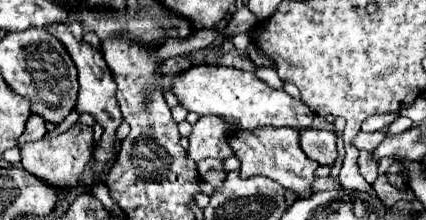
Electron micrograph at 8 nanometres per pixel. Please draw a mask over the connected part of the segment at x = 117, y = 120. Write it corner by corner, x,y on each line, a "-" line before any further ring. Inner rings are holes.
63,34
63,40
61,40
71,56
71,60
75,62
77,66
77,72
79,72
79,100
77,100
77,114
91,114
95,118
97,124
103,126
103,136
99,142
95,142
95,148
93,148
93,158
95,158
95,166
93,166
93,172
95,172
95,180
103,180
101,174
105,174
105,168
107,166
113,166
115,164
115,158
117,158
117,152
115,152
115,132
119,128
119,124
123,122
121,118
121,110
119,110
119,104
117,104
117,98
115,98
115,82
113,82
113,76
109,76
109,68
101,56
101,50
99,48
93,48
91,44
83,42
83,40
77,40
73,34

